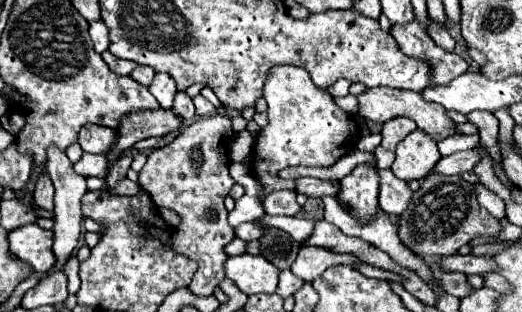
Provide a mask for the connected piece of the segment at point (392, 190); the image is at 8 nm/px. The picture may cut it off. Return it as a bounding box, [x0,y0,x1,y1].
[378,168,412,214]

